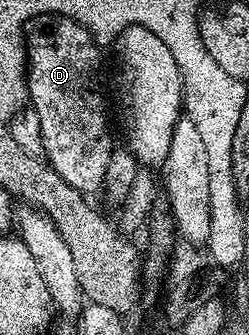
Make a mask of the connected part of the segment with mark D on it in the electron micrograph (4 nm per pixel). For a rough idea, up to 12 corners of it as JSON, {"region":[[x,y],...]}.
{"region":[[32,19],[26,93],[45,161],[87,196],[112,149],[99,43]]}

